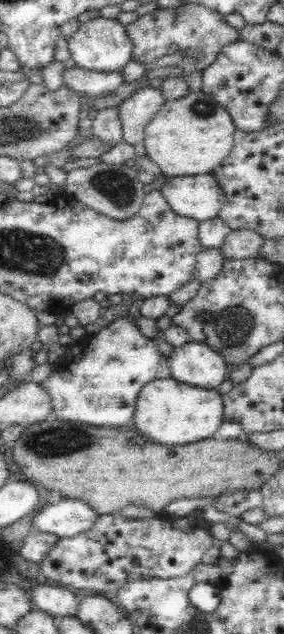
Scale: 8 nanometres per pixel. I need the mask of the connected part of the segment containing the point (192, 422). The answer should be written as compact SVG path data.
M169 377L149 382L137 396L129 425L135 429L135 436L131 438L134 444L181 446L217 437L217 429L223 422L223 399L218 390L199 389Z

